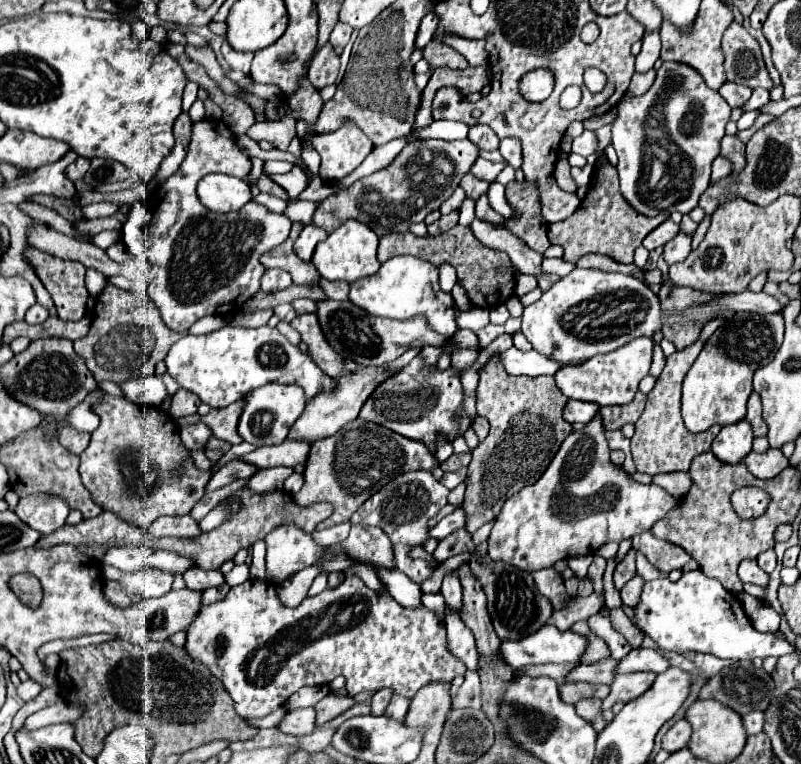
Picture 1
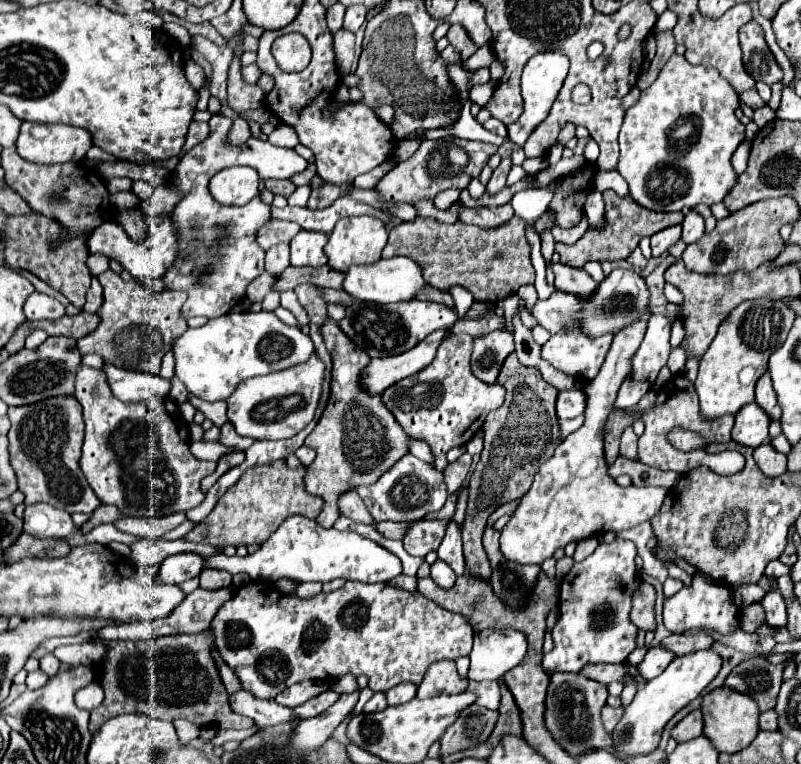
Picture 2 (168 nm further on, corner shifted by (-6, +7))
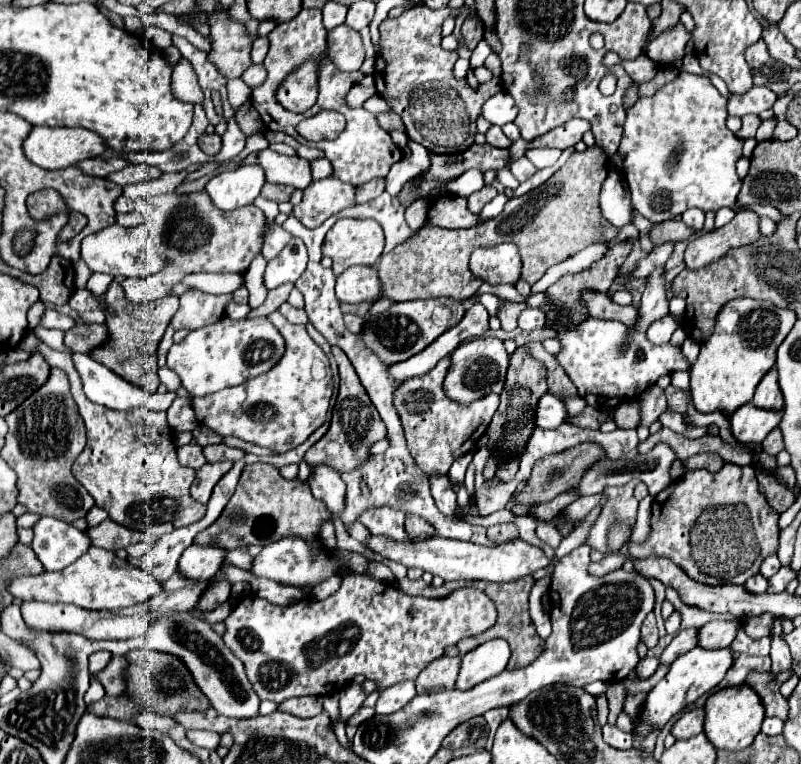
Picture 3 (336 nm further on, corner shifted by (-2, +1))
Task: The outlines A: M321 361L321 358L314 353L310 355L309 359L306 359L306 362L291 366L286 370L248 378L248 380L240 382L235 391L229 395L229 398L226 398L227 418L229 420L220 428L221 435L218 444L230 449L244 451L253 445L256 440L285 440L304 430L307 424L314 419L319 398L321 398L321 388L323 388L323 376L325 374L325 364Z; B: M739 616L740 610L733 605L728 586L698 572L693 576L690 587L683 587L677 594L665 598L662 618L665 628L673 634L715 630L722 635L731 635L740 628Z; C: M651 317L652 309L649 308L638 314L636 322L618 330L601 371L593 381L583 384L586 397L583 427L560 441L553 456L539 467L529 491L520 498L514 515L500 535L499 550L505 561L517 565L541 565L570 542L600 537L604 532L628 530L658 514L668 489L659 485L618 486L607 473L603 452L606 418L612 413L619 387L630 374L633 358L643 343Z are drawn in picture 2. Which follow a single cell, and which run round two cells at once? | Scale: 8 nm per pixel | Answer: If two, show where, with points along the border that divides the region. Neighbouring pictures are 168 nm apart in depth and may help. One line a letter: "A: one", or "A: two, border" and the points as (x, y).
A: two, border (228, 423), (240, 435), (251, 437), (255, 441)
B: one
C: one

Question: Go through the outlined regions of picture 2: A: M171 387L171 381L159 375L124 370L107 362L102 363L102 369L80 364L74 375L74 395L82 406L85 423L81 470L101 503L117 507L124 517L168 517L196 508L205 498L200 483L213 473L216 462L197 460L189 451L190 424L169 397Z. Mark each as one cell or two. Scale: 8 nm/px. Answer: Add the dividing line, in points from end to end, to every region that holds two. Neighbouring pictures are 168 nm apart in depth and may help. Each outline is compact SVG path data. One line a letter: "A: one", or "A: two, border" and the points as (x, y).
A: two, border (102, 368), (109, 391), (118, 400), (134, 402), (143, 401), (150, 397), (168, 397)

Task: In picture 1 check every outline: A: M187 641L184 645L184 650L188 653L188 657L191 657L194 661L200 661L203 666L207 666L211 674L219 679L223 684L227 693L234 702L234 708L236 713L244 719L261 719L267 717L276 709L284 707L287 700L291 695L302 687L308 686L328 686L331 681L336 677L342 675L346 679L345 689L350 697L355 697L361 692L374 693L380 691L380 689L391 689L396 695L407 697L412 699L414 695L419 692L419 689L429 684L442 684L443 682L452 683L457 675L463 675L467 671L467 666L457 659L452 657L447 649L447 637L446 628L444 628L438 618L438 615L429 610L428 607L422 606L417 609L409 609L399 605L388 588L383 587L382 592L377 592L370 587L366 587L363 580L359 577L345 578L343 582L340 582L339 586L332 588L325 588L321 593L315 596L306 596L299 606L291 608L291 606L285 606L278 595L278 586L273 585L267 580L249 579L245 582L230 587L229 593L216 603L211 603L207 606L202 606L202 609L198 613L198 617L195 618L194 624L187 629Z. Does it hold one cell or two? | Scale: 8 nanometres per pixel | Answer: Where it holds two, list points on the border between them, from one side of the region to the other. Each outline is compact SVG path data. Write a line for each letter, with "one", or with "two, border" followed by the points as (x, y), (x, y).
A: one

